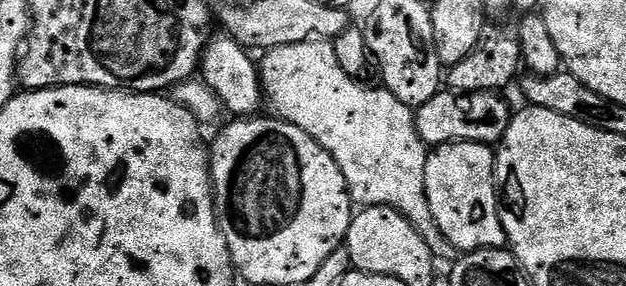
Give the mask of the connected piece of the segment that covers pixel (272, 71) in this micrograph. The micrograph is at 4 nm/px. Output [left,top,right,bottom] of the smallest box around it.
[261,39,460,264]

